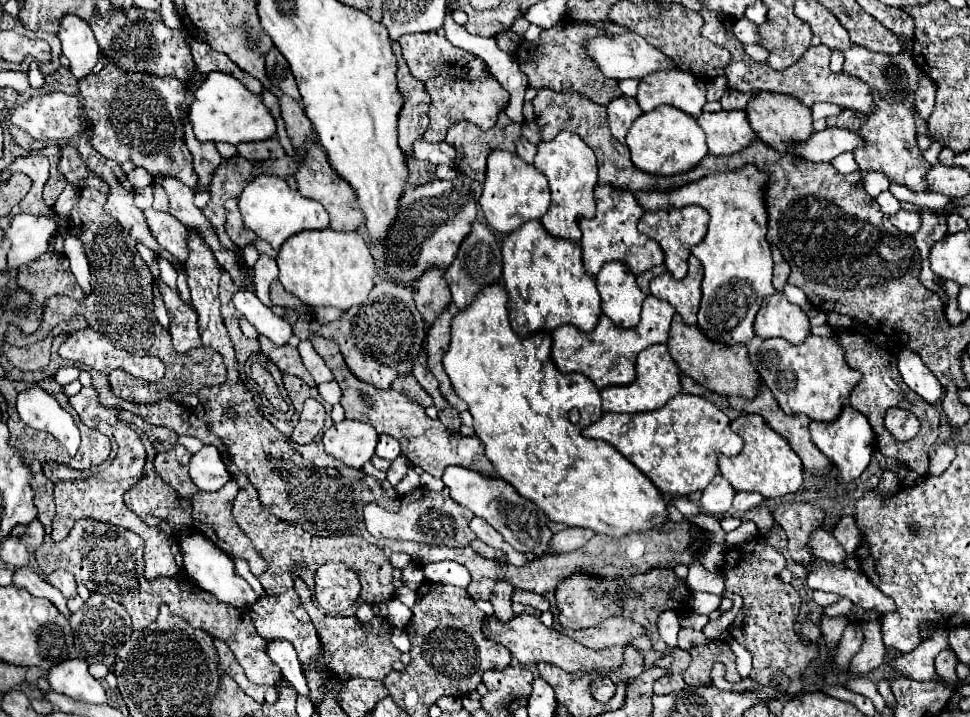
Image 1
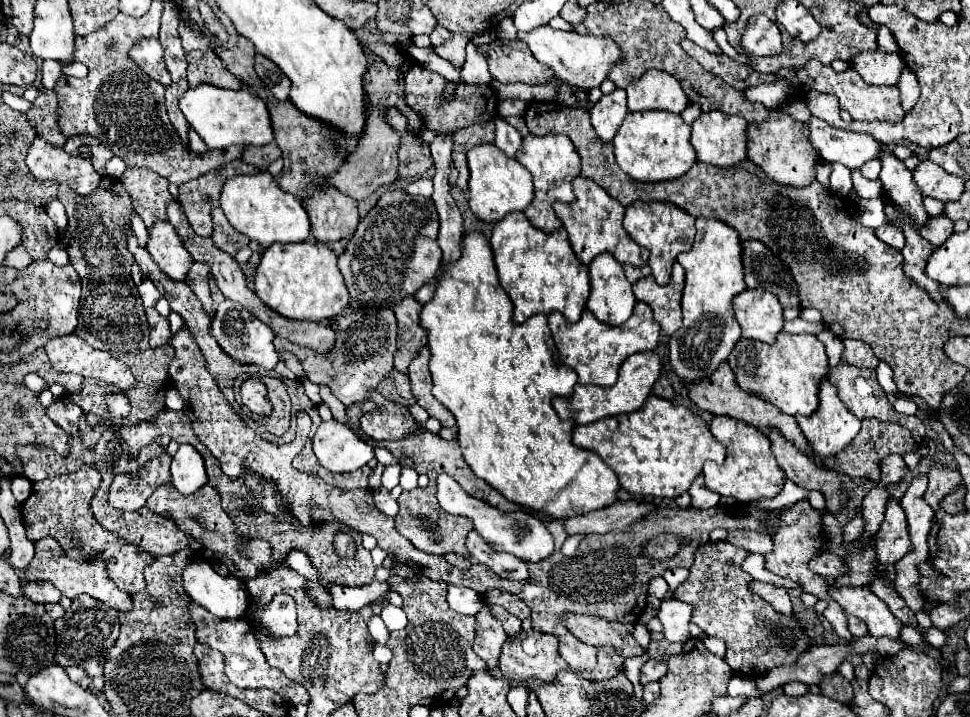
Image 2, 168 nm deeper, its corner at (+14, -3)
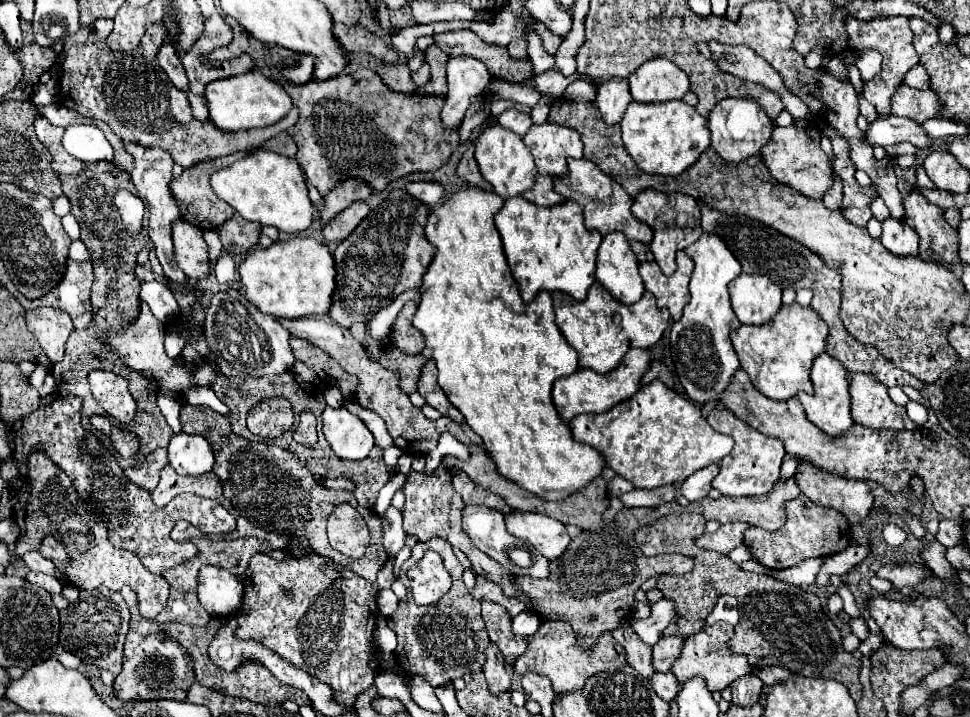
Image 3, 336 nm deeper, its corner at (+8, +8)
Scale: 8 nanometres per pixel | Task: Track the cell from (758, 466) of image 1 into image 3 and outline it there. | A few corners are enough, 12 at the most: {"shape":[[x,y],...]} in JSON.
{"shape":[[725,406],[707,422],[735,440],[713,488],[761,496],[779,480],[779,438],[741,422]]}

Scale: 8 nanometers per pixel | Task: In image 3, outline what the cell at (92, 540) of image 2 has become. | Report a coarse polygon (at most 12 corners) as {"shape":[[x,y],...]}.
{"shape":[[29,454],[29,490],[15,512],[13,554],[65,544],[83,590],[129,586],[155,618],[169,584],[107,540],[67,474]]}

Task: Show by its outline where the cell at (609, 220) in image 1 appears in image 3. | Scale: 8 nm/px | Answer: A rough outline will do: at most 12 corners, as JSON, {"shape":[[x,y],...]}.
{"shape":[[567,158],[555,192],[583,206],[587,228],[645,244],[633,198],[589,160]]}

